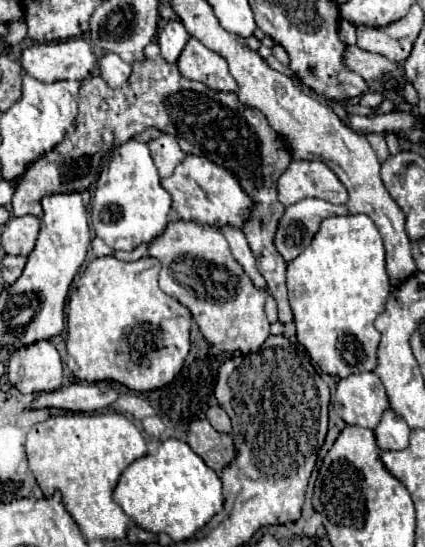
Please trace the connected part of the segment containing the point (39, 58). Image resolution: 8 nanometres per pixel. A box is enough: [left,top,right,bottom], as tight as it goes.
[21,38,99,82]

